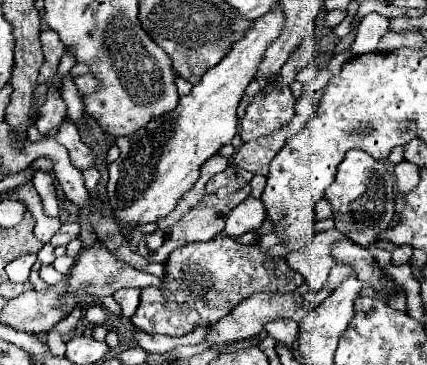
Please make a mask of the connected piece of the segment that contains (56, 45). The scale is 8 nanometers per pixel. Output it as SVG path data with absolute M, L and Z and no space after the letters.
M48 29L48 31L42 31L40 35L40 41L42 41L42 51L44 51L44 65L40 69L40 75L42 79L50 79L56 75L56 69L58 69L58 63L60 63L60 57L64 55L64 43L60 41L58 33Z

